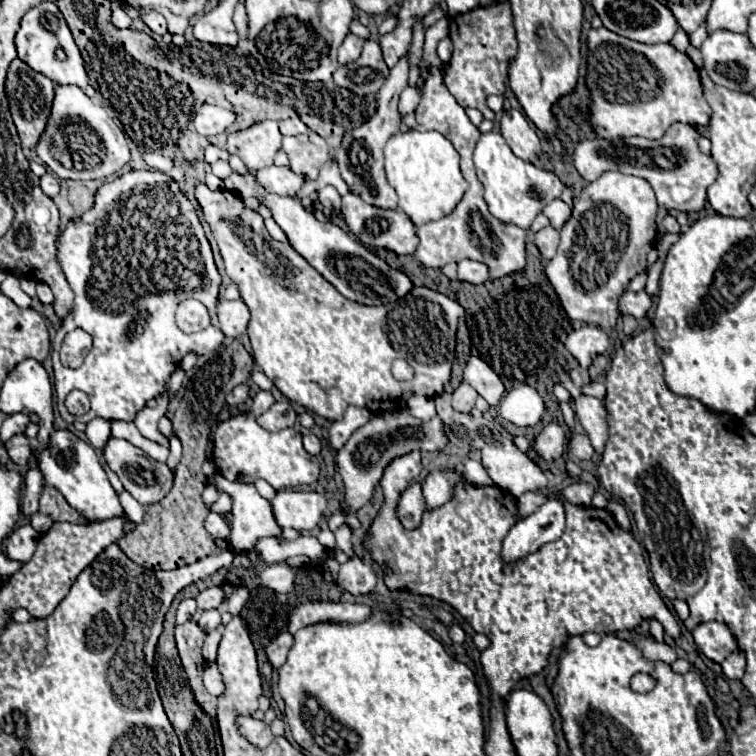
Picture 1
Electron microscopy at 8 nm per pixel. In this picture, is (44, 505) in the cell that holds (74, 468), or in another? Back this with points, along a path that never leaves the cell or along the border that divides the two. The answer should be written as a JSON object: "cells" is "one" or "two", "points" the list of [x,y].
{"cells":"two","points":[[44,485],[53,486],[53,488],[59,490],[65,497],[65,500],[67,500],[68,505],[75,512]]}

